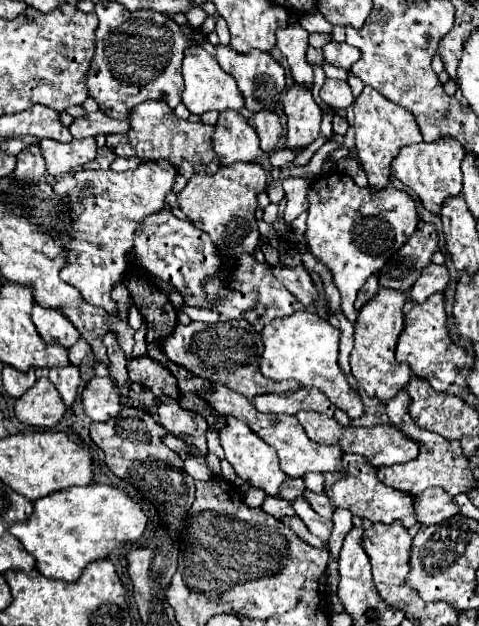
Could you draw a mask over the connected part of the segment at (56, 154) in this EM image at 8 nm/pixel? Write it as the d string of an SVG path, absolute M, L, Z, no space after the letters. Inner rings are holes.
M42 139L40 151L46 161L46 171L52 177L60 177L64 173L70 173L74 167L80 167L80 165L96 159L94 139L80 139L80 141L74 139L70 143Z

